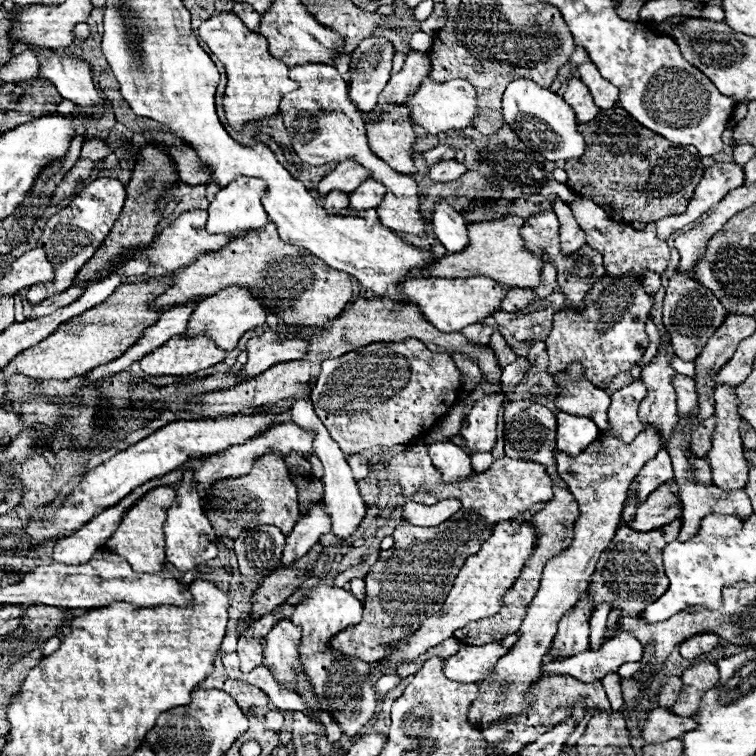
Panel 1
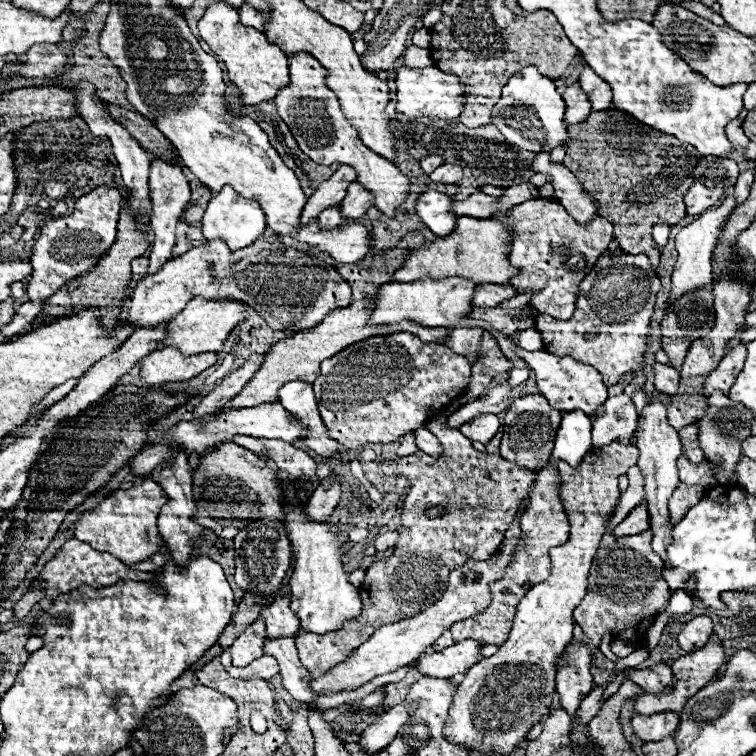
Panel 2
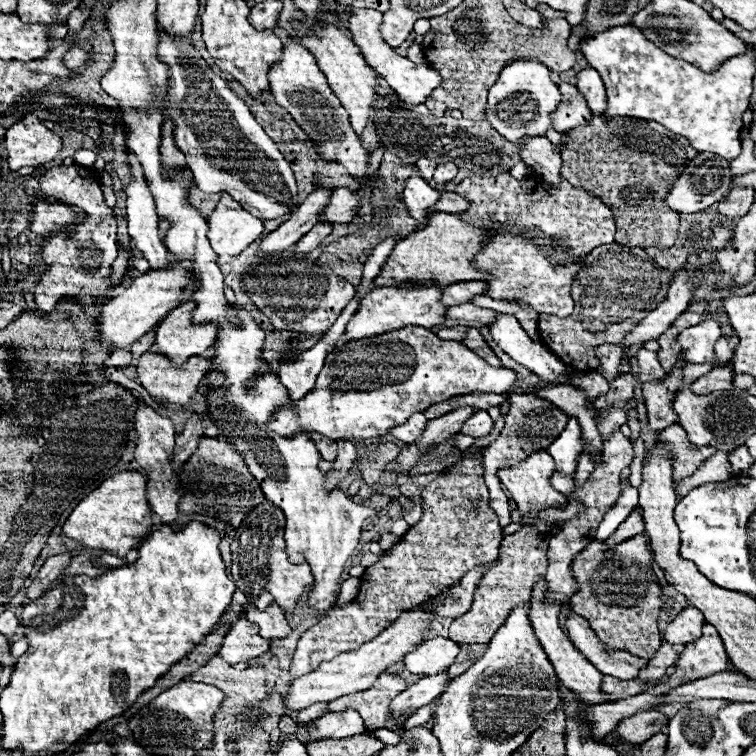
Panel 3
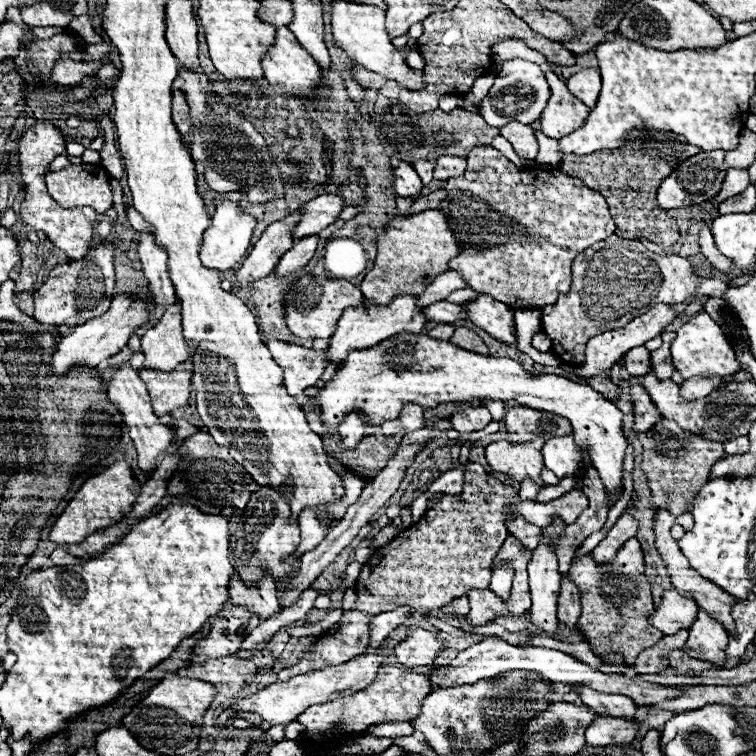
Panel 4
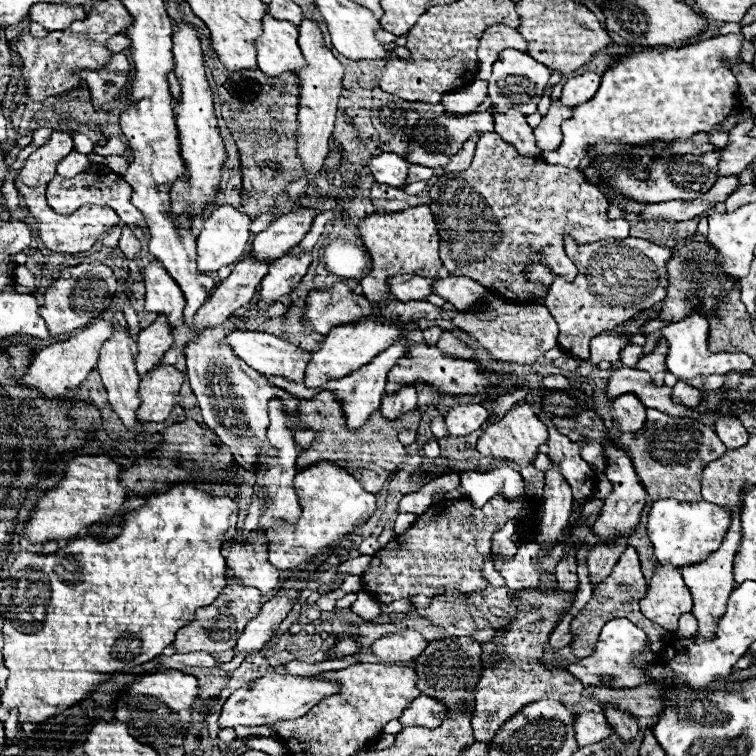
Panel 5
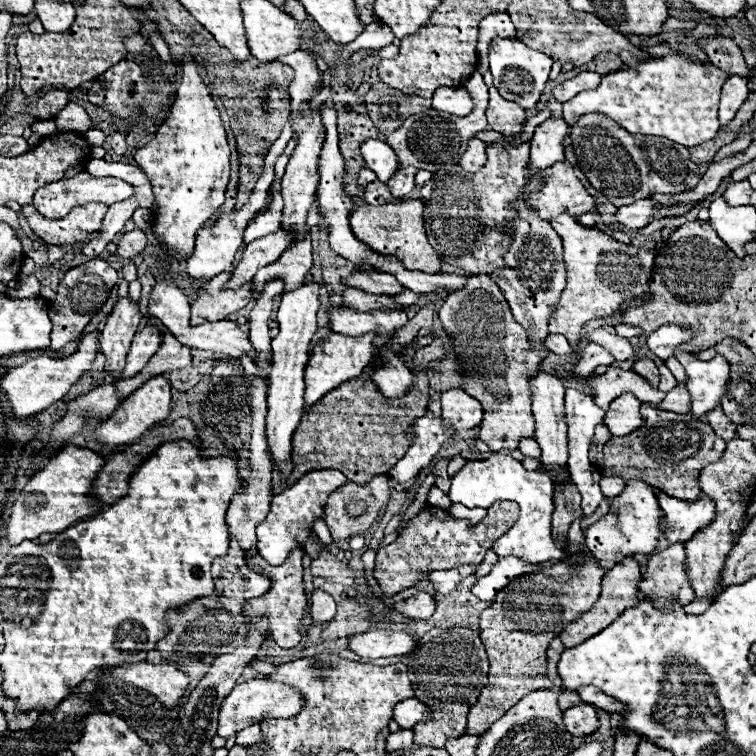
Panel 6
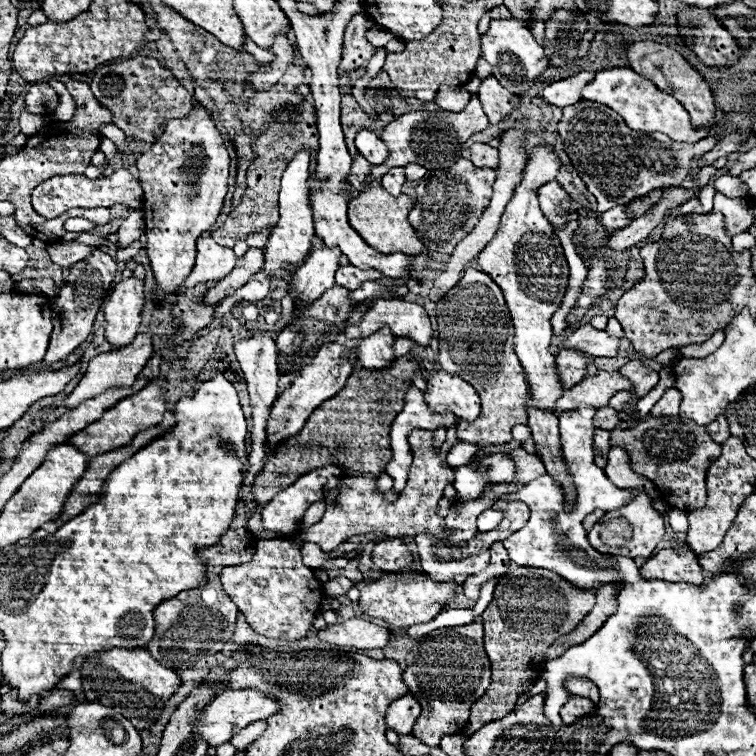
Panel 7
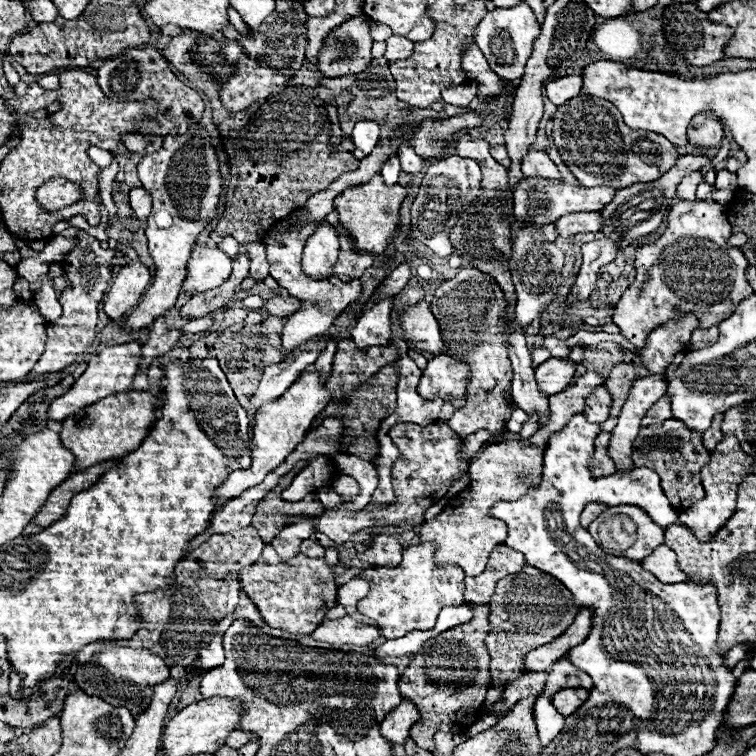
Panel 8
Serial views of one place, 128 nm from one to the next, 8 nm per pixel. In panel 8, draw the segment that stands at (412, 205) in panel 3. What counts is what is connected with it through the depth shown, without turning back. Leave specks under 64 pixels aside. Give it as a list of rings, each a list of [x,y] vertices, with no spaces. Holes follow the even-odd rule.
[[[370,120],[356,122],[354,132],[352,132],[352,142],[356,144],[354,154],[360,160],[366,158],[374,150],[374,146],[378,144],[378,140],[380,140],[380,128],[378,128],[376,122],[370,122]]]

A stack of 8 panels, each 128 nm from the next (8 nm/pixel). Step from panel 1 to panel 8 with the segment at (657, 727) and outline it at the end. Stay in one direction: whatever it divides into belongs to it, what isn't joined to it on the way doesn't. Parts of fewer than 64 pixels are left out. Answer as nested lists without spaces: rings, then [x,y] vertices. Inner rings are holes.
[[[566,688],[560,690],[552,696],[552,704],[556,706],[556,710],[562,716],[570,716],[572,712],[576,712],[576,708],[580,708],[580,704],[584,704],[588,700],[590,692],[582,690],[582,688]]]

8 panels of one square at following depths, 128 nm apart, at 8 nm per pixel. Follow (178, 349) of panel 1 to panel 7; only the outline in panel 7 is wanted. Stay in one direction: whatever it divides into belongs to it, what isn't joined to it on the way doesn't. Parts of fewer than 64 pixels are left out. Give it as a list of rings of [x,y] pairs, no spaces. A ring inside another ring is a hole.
[[[148,384],[140,392],[120,400],[114,408],[106,410],[104,416],[98,422],[94,422],[94,424],[86,426],[84,430],[76,432],[70,438],[70,444],[74,444],[88,458],[104,454],[104,452],[112,452],[116,448],[128,446],[138,432],[160,424],[162,418],[164,418],[164,412],[166,412],[166,390],[162,386],[158,386],[158,384]]]

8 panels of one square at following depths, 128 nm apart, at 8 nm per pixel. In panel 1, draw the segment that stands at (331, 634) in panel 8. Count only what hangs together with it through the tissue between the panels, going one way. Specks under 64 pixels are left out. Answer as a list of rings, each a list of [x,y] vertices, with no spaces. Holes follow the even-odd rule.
[[[490,642],[484,646],[462,644],[462,648],[456,656],[446,658],[444,674],[450,680],[462,682],[462,684],[480,682],[480,680],[484,680],[484,676],[488,672],[492,672],[492,664],[496,660],[500,660],[500,656],[504,656],[504,652],[508,652],[508,648],[502,646],[500,642]]]

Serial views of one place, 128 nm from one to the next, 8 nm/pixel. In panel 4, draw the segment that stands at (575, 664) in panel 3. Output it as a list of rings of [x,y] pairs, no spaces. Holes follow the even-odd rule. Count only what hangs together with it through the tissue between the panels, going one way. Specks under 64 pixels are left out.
[[[556,520],[552,526],[548,528],[542,528],[542,542],[540,546],[534,550],[532,554],[532,560],[528,562],[528,574],[530,574],[530,594],[532,594],[532,608],[530,608],[530,622],[544,630],[546,634],[552,634],[552,636],[558,636],[560,630],[558,630],[558,620],[556,620],[556,612],[558,612],[558,596],[560,596],[560,574],[558,574],[558,568],[556,568],[556,556],[554,556],[554,548],[550,546],[552,538],[560,536],[562,530],[566,528],[566,524],[562,524],[560,520]],[[576,684],[572,686],[574,692],[580,694],[582,702],[596,710],[602,716],[620,716],[620,718],[634,718],[636,714],[636,706],[630,698],[622,696],[622,694],[608,694],[608,692],[596,692],[584,684]]]

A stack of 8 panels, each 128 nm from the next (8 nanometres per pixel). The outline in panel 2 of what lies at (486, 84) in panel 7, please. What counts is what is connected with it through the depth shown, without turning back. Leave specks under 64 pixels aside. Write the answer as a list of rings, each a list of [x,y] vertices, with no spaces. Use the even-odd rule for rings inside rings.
[[[538,152],[532,170],[552,176],[552,186],[556,190],[558,202],[564,204],[568,214],[578,224],[588,224],[588,220],[592,220],[592,216],[598,214],[596,200],[586,194],[576,176],[568,168],[564,168],[564,164],[550,162],[550,152]]]

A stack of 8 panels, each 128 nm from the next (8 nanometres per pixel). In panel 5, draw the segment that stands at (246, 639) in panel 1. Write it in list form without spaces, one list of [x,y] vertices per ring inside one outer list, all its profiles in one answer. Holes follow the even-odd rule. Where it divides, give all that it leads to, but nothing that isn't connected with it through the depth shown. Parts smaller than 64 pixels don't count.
[[[228,578],[224,594],[220,594],[220,598],[210,606],[200,608],[196,612],[196,622],[188,624],[188,628],[180,628],[172,646],[180,654],[188,654],[188,652],[216,654],[216,652],[232,650],[236,646],[236,640],[240,638],[240,632],[244,632],[248,620],[254,620],[260,614],[260,608],[262,608],[262,602],[256,588],[244,588],[236,580]]]

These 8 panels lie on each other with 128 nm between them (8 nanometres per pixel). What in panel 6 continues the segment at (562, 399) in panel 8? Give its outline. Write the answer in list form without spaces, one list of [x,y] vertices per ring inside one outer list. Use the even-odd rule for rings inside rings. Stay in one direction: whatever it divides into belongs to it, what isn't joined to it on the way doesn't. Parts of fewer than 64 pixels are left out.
[[[608,366],[606,374],[600,374],[600,376],[592,378],[590,382],[586,382],[584,388],[594,392],[594,402],[602,410],[608,410],[610,402],[616,400],[616,396],[620,396],[624,392],[630,392],[640,402],[652,404],[652,406],[658,406],[660,400],[664,400],[664,396],[666,396],[658,388],[652,388],[648,384],[648,380],[644,380],[642,376],[636,376],[632,370],[620,370],[620,368],[612,368],[612,366]]]

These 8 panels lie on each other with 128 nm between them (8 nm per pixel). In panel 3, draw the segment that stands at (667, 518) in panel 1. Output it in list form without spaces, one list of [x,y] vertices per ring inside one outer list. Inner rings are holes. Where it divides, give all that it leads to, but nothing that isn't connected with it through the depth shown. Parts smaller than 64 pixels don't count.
[[[632,512],[618,528],[616,532],[606,540],[608,546],[616,546],[624,540],[628,540],[630,536],[636,536],[636,534],[642,534],[644,532],[644,522],[642,522],[642,516],[638,512]]]

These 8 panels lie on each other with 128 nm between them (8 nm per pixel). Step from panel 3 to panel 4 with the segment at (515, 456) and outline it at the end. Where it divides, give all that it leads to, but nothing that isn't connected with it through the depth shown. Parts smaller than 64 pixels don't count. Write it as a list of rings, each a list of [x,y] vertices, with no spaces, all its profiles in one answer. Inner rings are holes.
[[[512,406],[504,416],[508,442],[510,444],[524,444],[526,440],[540,438],[554,438],[554,436],[566,436],[572,428],[568,420],[552,414],[552,412],[540,412],[528,406]],[[514,518],[508,519],[506,520],[506,530],[530,550],[534,550],[539,545],[541,530],[531,523],[519,522]]]

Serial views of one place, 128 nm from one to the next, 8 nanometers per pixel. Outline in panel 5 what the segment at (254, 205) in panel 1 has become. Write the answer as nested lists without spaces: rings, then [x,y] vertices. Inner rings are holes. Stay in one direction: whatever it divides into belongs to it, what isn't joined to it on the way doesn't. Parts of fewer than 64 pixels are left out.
[[[228,204],[216,206],[214,210],[210,210],[208,218],[202,224],[200,236],[196,240],[198,242],[198,258],[196,258],[198,270],[204,274],[210,274],[210,272],[218,272],[222,266],[238,262],[246,250],[248,236],[250,236],[250,216],[248,214],[240,214]]]

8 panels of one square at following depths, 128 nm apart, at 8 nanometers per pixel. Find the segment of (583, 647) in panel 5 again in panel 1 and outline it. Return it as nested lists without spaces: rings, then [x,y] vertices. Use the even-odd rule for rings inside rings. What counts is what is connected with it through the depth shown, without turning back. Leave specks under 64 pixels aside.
[[[680,518],[652,532],[636,532],[628,526],[620,526],[610,546],[602,552],[596,564],[596,572],[592,574],[590,596],[594,600],[594,606],[604,600],[610,600],[612,608],[622,608],[622,616],[640,616],[648,604],[658,600],[668,590],[662,552],[672,540],[678,538],[680,526]]]

